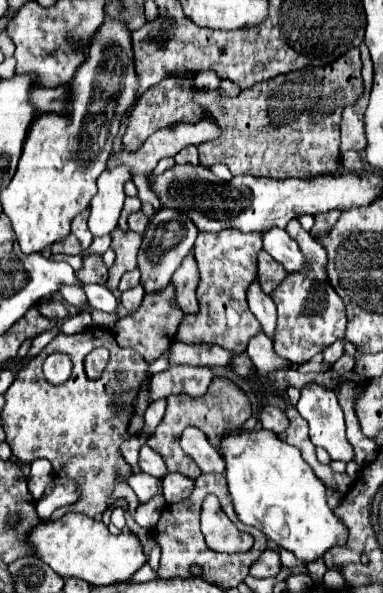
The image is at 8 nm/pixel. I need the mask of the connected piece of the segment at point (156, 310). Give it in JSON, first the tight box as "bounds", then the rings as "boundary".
{"bounds":[115,284,183,362],"boundary":[[[169,284],[159,294],[147,294],[135,314],[129,314],[125,318],[119,318],[115,324],[115,338],[119,346],[137,350],[147,362],[153,362],[175,338],[177,326],[183,318],[181,308],[175,304],[175,284]]]}

